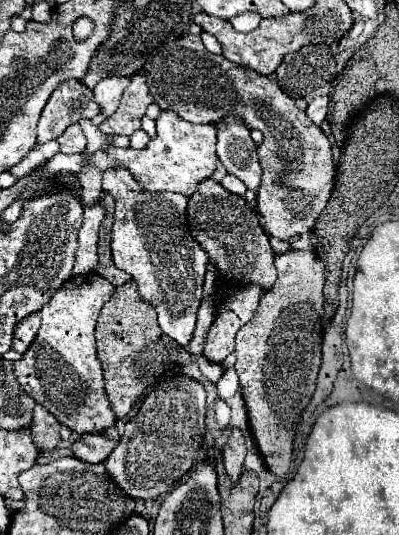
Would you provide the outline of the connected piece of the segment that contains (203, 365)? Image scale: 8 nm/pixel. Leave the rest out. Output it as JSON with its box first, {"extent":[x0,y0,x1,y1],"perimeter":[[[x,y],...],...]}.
{"extent":[198,354,224,382],"perimeter":[[[202,354],[198,356],[198,366],[200,366],[200,370],[202,370],[202,374],[208,378],[208,380],[212,380],[212,382],[218,382],[218,378],[222,376],[222,372],[224,372],[224,366],[222,364],[212,364],[208,358],[204,358]]]}

